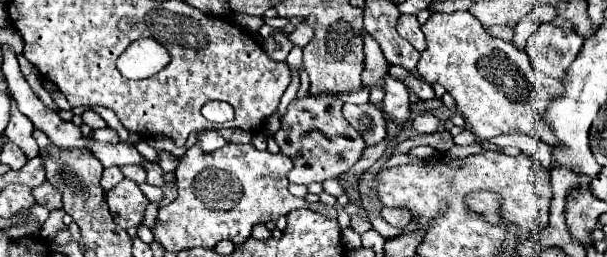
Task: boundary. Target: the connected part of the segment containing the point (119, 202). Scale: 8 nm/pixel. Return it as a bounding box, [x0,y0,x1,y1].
[106,179,148,237]

